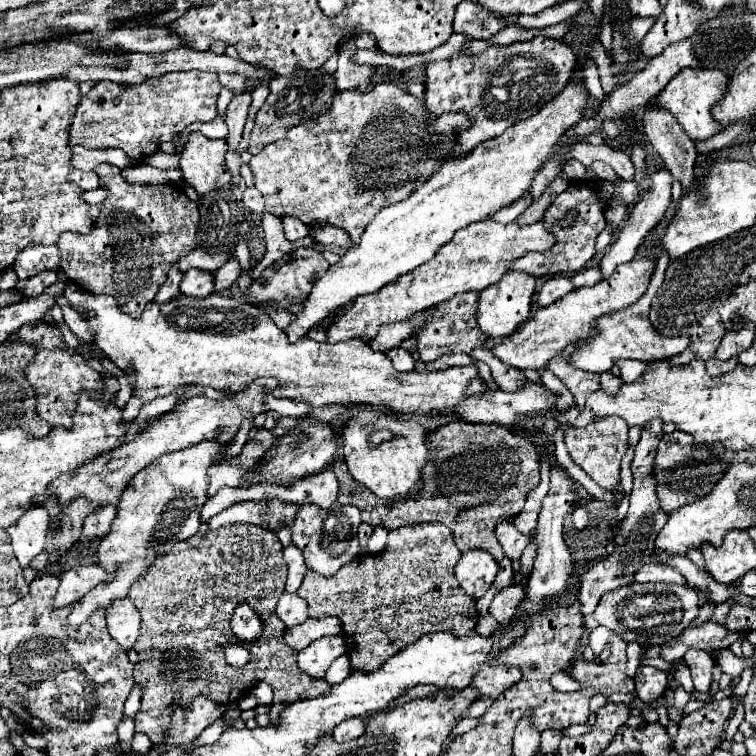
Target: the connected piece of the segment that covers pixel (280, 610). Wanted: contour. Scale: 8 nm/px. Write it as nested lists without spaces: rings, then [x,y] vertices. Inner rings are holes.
[[[283,592],[283,594],[281,594],[275,612],[277,612],[277,616],[287,624],[287,628],[297,626],[297,624],[301,624],[301,622],[307,620],[305,600],[299,598],[299,596],[293,594],[293,592]]]

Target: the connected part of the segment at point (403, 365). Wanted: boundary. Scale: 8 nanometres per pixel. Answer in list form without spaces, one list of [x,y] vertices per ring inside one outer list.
[[[405,348],[389,350],[389,360],[393,362],[393,368],[399,372],[409,372],[415,368],[415,360],[413,360],[411,352],[407,352]]]

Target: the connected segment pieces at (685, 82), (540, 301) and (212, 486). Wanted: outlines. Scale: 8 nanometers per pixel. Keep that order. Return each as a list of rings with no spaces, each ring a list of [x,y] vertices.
[[[685,68],[681,70],[665,90],[661,90],[659,96],[655,96],[653,104],[661,106],[663,110],[669,110],[679,126],[685,130],[689,138],[707,140],[715,134],[719,134],[721,124],[713,118],[711,108],[721,100],[721,94],[725,94],[725,82],[729,82],[729,76],[723,70],[709,70],[709,68]]]
[[[553,276],[543,282],[541,290],[537,292],[537,306],[549,306],[569,294],[573,290],[573,284],[567,276]]]
[[[247,458],[237,464],[237,462],[231,462],[231,460],[223,460],[219,466],[213,464],[207,474],[209,474],[209,490],[207,490],[207,496],[215,496],[219,488],[223,486],[239,486],[241,484],[241,478],[245,476],[245,472],[251,468],[251,464],[247,462]]]

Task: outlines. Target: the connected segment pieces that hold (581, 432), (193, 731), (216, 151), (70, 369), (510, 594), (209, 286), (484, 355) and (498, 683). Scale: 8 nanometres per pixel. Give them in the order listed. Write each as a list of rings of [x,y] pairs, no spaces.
[[[609,416],[609,418],[595,418],[593,422],[589,422],[589,426],[585,428],[575,428],[569,426],[567,436],[565,436],[565,444],[569,450],[569,456],[573,458],[573,462],[577,466],[581,466],[603,490],[615,490],[619,486],[619,468],[621,468],[621,458],[625,456],[625,452],[629,450],[629,442],[627,442],[627,422],[623,418],[617,416]]]
[[[197,696],[187,710],[175,708],[167,742],[171,746],[187,746],[209,724],[213,724],[225,710],[227,710],[227,706],[211,702],[211,700],[203,698],[203,696]]]
[[[201,132],[189,134],[189,140],[181,152],[181,172],[185,182],[195,188],[197,194],[219,190],[231,180],[225,166],[225,152],[225,140],[211,140]]]
[[[39,350],[33,358],[33,362],[25,370],[27,380],[37,392],[37,414],[47,420],[51,426],[69,426],[71,416],[77,408],[79,392],[93,390],[95,394],[101,392],[99,376],[93,368],[87,366],[85,360],[73,360],[73,356],[65,350]]]
[[[511,584],[507,588],[503,588],[491,602],[489,606],[489,614],[497,620],[497,622],[509,622],[517,610],[517,604],[523,600],[525,592],[523,586],[519,584]]]
[[[191,268],[185,272],[181,280],[181,294],[193,296],[193,298],[205,298],[213,292],[213,274],[203,272],[197,268]]]
[[[475,348],[471,352],[471,356],[475,360],[483,360],[489,368],[491,368],[491,374],[493,374],[493,380],[497,382],[497,386],[505,392],[513,392],[521,386],[525,386],[527,378],[521,370],[513,370],[511,366],[505,366],[503,362],[499,362],[487,348]]]
[[[481,666],[481,670],[477,670],[471,686],[477,690],[477,700],[485,700],[485,698],[495,700],[505,688],[519,682],[519,678],[521,678],[519,668]]]

